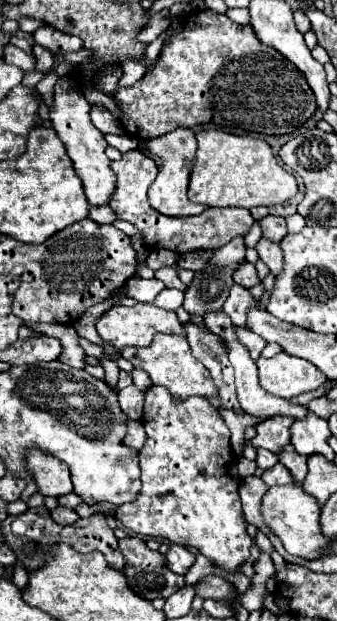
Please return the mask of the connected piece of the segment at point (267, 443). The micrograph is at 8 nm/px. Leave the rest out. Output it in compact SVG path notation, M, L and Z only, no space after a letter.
M270 417L256 425L256 437L252 441L246 441L245 446L268 449L274 455L280 455L284 445L290 443L290 427L290 417Z

